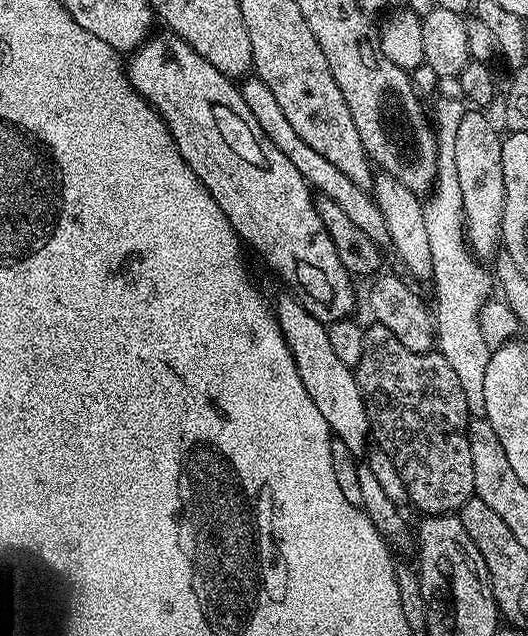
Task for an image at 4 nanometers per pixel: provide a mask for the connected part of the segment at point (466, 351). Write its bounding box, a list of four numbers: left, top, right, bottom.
[424,112,495,418]

